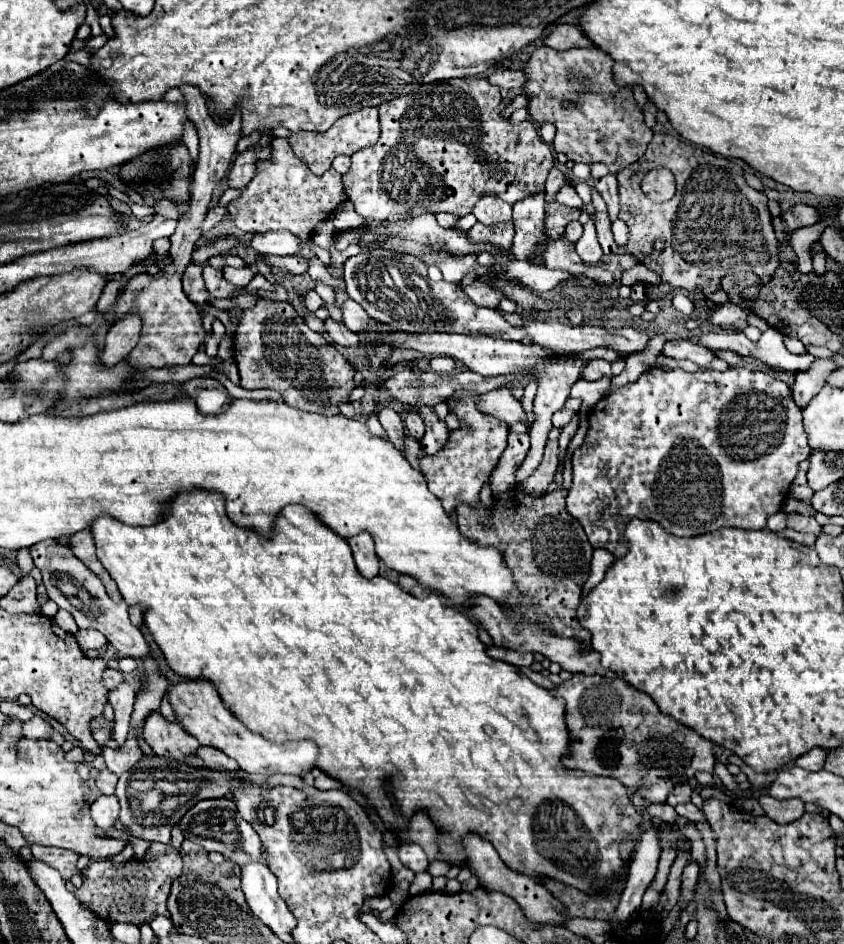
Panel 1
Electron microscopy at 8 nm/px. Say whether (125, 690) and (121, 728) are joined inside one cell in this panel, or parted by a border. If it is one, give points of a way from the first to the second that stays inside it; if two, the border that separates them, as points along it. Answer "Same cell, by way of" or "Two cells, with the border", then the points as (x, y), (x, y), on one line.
Same cell, by way of (121, 709)

